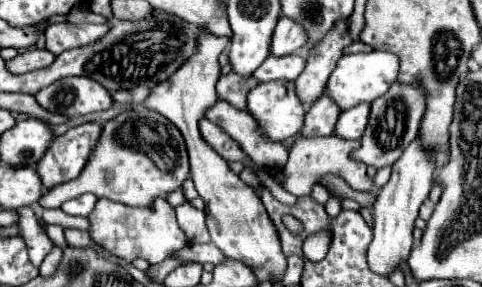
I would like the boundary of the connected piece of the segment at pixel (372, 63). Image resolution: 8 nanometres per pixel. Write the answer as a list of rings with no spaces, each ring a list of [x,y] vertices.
[[[374,49],[370,53],[356,53],[356,55],[344,55],[334,73],[328,79],[326,85],[326,93],[338,103],[340,109],[350,109],[362,101],[372,103],[374,99],[378,99],[380,95],[384,95],[388,91],[388,87],[396,81],[398,77],[398,55],[392,55],[390,51],[380,51]]]

